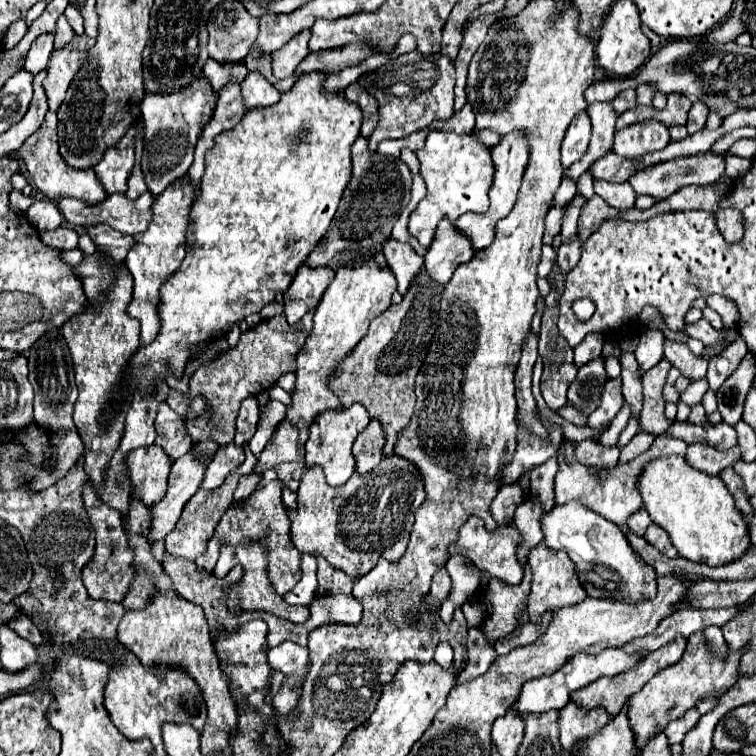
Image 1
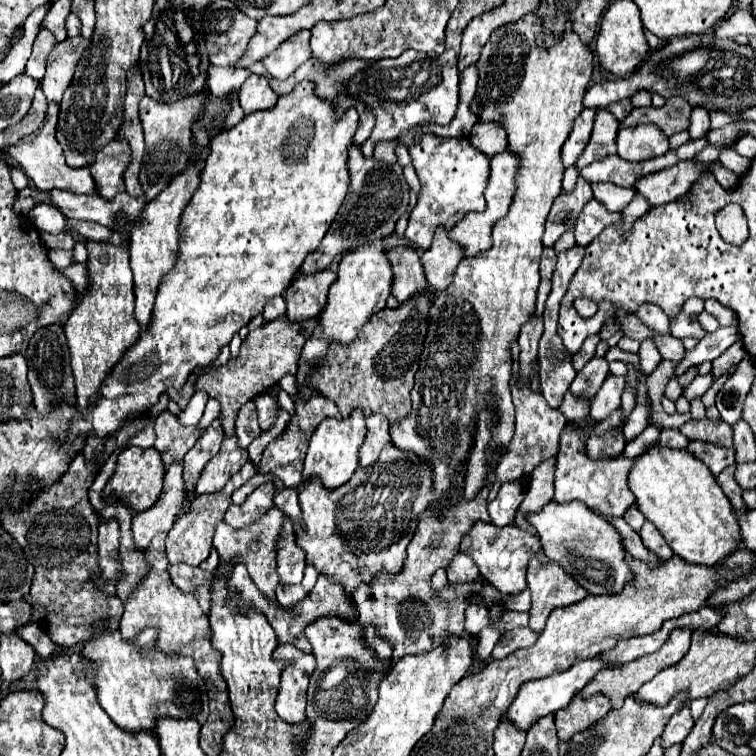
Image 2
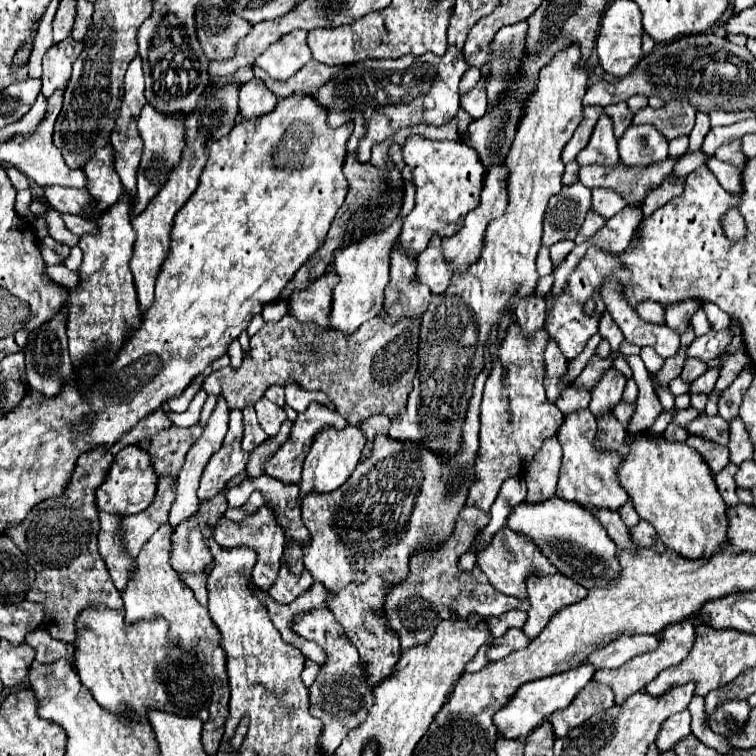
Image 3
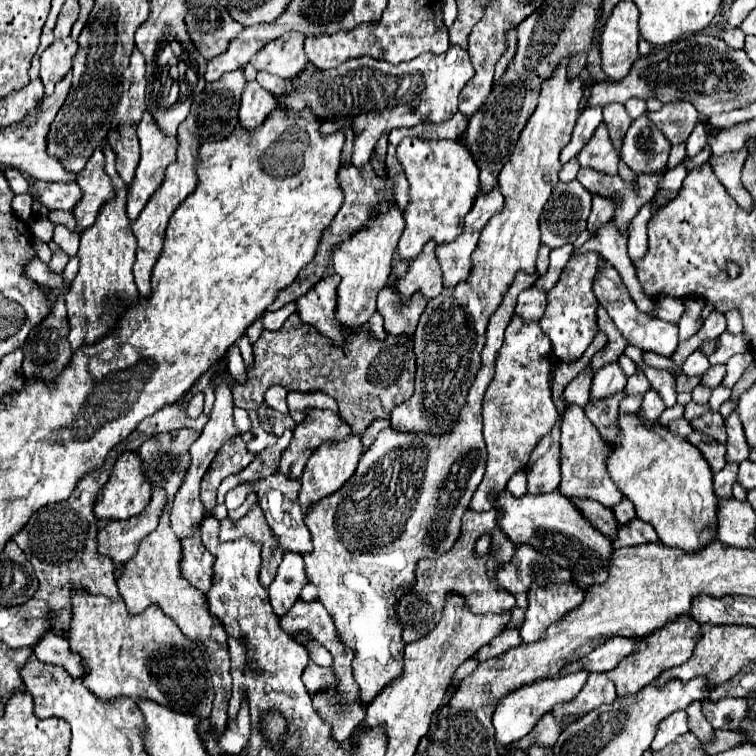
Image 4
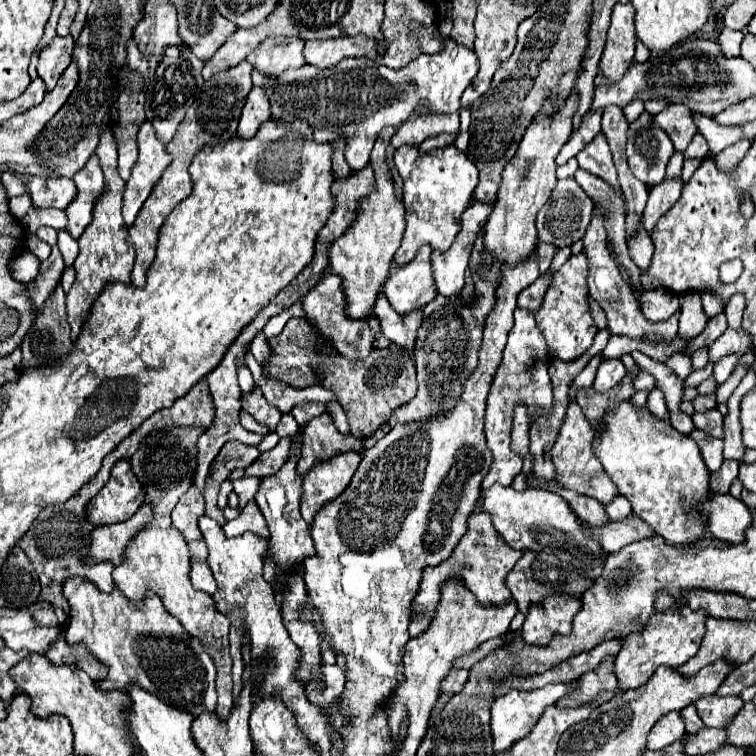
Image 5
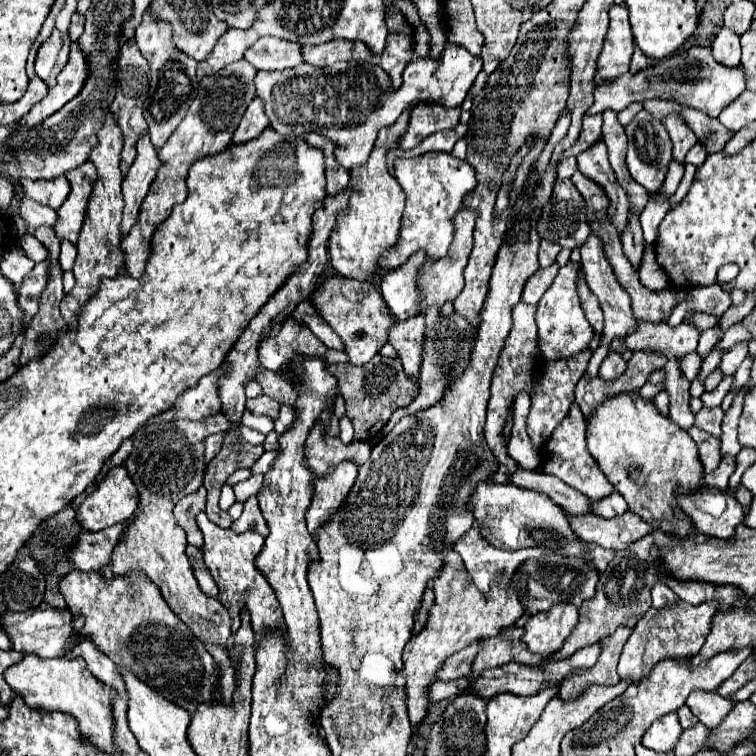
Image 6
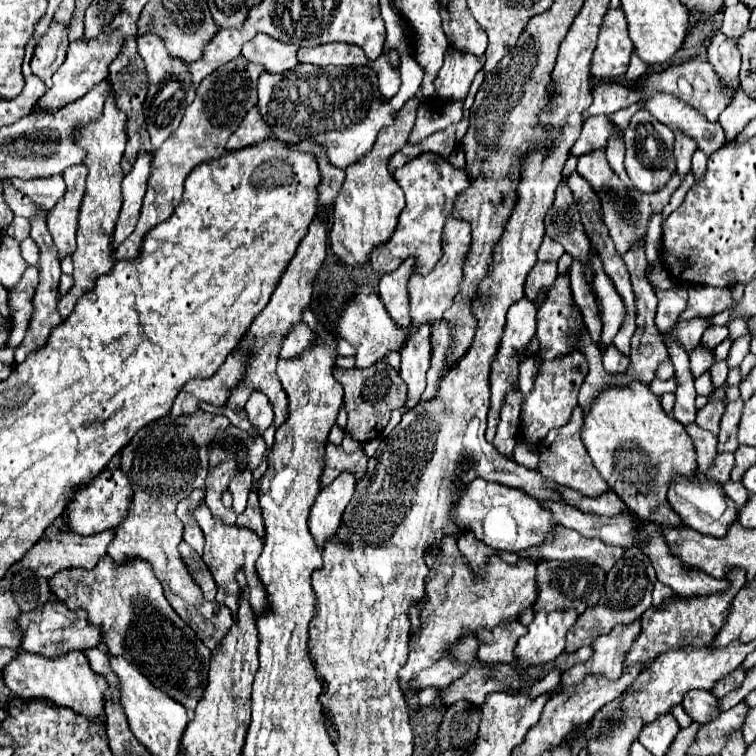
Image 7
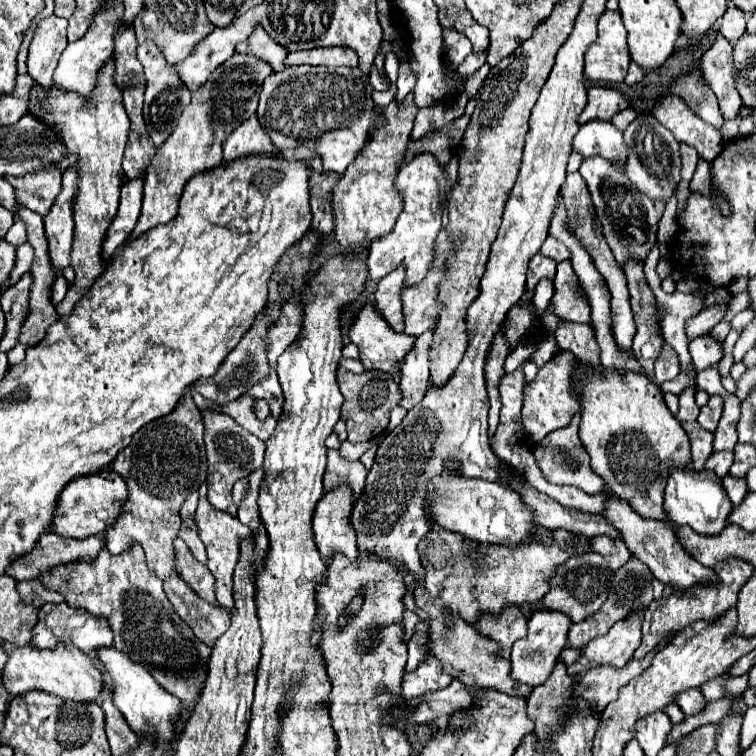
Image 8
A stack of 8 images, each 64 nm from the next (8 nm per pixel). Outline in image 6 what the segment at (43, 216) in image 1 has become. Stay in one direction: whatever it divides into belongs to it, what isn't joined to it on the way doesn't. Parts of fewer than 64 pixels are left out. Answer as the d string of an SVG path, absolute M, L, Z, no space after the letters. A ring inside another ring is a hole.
M62 242L62 252L60 252L62 270L72 270L74 260L76 260L76 246L68 244L68 242Z

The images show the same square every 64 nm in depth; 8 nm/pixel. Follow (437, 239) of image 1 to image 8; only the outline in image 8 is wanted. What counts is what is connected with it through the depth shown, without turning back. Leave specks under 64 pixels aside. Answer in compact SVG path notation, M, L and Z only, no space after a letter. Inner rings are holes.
M396 268L378 282L378 288L374 292L376 308L394 332L402 332L404 328L402 300L400 300L402 286L404 286L404 268Z

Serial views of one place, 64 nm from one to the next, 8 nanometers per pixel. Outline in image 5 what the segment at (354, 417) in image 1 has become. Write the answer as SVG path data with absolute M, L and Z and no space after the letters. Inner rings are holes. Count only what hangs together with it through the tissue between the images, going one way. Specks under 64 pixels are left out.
M346 452L334 456L332 460L326 460L324 464L316 464L316 468L312 468L304 476L302 518L308 522L308 526L312 526L314 516L320 512L320 508L326 502L338 498L346 490L358 464L360 464L360 454Z

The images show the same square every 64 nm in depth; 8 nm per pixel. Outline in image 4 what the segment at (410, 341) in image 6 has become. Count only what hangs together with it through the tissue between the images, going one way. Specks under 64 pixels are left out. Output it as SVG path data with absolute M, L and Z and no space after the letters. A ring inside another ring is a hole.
M384 288L378 294L378 302L376 302L376 310L382 314L384 318L384 330L392 336L414 336L414 330L418 326L418 320L426 308L424 296L412 296L412 300L408 304L400 304L400 300L396 300L396 292L392 292L392 288Z

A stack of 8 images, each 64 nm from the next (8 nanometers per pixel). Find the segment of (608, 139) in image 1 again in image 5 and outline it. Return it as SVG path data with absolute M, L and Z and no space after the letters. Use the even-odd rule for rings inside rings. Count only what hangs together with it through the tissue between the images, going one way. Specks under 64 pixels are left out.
M602 132L576 156L576 160L578 160L582 170L602 178L616 192L620 192L620 184L618 184L618 178L616 178L616 168L612 164L612 154L610 154L608 142L604 140Z

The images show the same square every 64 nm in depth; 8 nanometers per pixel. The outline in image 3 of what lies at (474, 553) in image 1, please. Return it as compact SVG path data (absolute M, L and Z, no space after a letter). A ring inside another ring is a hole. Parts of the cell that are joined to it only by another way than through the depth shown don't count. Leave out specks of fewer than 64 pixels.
M502 528L494 534L492 542L478 552L478 566L488 576L490 584L508 596L514 596L518 600L526 600L526 578L528 576L552 576L556 574L556 566L544 558L532 540L524 540L518 532L510 532L510 528Z

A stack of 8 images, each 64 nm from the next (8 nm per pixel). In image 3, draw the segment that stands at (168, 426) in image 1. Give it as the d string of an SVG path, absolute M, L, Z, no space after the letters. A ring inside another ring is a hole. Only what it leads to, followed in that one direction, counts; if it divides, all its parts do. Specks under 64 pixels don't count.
M208 395L198 424L190 426L190 428L172 426L172 428L152 436L146 452L150 454L150 460L152 460L152 466L154 466L154 472L158 478L166 478L166 476L170 476L174 480L178 478L178 472L186 462L188 448L200 438L200 432L204 430L216 403L217 397Z

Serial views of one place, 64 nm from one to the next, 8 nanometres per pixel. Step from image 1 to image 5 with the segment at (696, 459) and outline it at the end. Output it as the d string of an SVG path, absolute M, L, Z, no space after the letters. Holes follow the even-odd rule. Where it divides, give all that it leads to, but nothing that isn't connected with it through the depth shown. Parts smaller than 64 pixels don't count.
M692 430L690 436L698 444L698 448L702 452L702 458L706 462L706 468L710 472L718 472L718 468L720 468L720 464L724 460L722 458L722 446L724 446L724 442L718 440L718 438L712 438L712 436L708 436L706 432L700 432L700 430Z

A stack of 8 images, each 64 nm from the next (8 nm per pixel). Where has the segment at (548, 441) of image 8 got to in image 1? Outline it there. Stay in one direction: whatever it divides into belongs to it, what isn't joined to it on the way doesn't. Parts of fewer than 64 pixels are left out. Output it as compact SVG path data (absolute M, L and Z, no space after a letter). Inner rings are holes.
M668 432L658 434L652 448L644 454L640 454L636 460L630 460L628 464L616 464L614 468L602 470L598 474L594 474L594 468L580 464L578 460L574 460L574 446L576 442L572 440L564 440L562 444L562 452L558 454L558 474L554 478L554 496L556 496L556 504L564 504L568 500L580 500L584 502L590 510L598 512L600 516L604 516L606 520L624 526L626 518L636 512L638 508L642 508L642 500L640 500L640 492L636 492L636 480L644 468L644 464L656 456L670 456L670 454L684 454L686 452L686 442L680 438L670 436Z

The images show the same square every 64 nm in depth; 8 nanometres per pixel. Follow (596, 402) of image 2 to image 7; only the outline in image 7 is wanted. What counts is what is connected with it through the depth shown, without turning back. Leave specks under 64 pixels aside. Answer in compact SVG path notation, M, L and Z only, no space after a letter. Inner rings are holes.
M608 344L604 350L604 356L602 356L602 362L610 374L620 374L620 372L626 372L630 358L620 354L620 350L614 344Z

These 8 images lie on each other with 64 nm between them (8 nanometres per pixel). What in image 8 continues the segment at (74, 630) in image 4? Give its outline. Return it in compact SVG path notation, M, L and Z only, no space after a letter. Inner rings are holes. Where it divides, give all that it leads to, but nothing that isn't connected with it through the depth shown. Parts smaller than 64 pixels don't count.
M132 544L124 554L112 556L108 548L96 556L94 562L68 562L54 566L40 574L40 582L66 596L68 606L86 608L94 616L104 616L116 636L114 648L128 654L132 660L142 662L154 680L182 702L194 700L206 680L206 664L210 660L210 646L196 640L194 632L174 614L168 602L162 580L148 568L140 544Z

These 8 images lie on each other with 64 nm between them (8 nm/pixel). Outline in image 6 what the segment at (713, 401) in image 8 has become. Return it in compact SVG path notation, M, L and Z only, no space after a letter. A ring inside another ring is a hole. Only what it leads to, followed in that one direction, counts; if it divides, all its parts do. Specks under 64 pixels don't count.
M702 408L696 414L696 426L706 430L712 436L720 436L720 422L722 422L722 408Z

